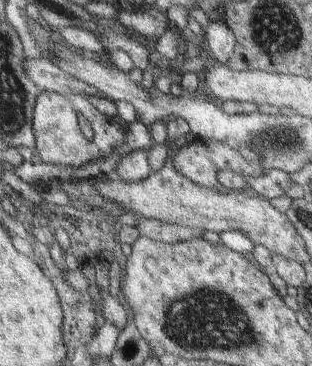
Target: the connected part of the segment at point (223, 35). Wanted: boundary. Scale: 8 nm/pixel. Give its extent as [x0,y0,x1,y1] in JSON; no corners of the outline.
[205,21,236,65]

